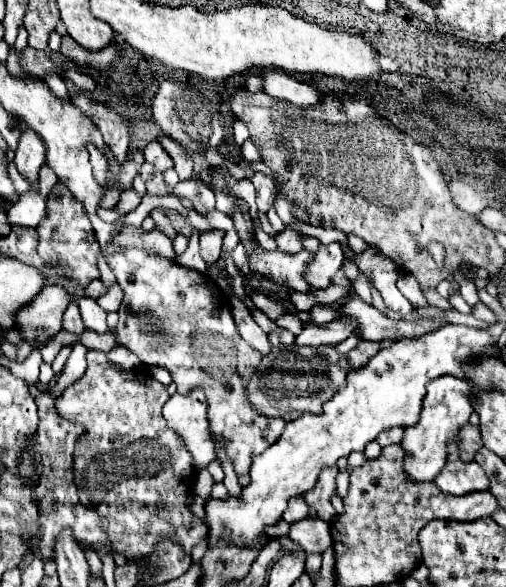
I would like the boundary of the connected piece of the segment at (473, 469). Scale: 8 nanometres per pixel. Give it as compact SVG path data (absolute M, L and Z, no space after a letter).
M449 445L447 465L435 479L435 485L451 495L465 495L469 491L489 489L489 479L479 463L463 463L457 445Z

